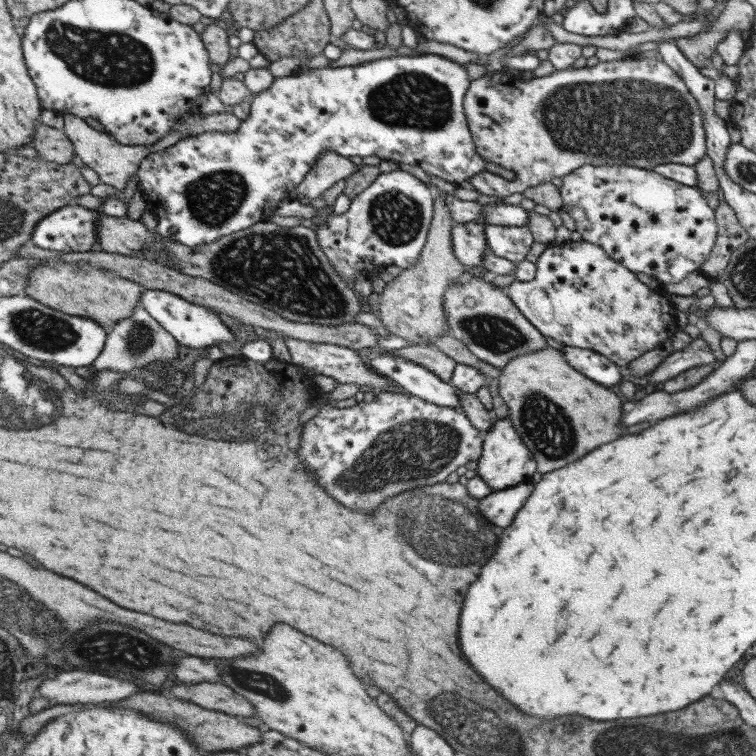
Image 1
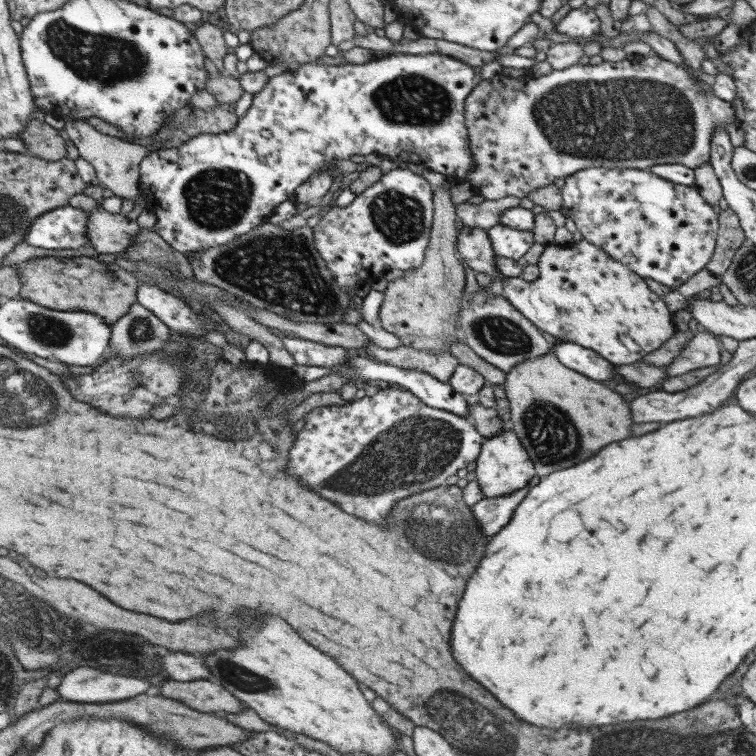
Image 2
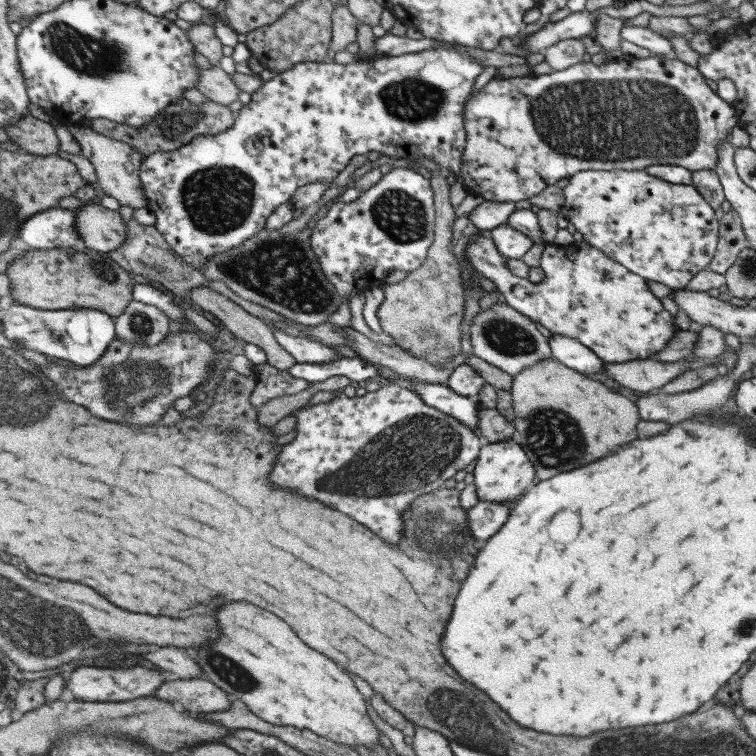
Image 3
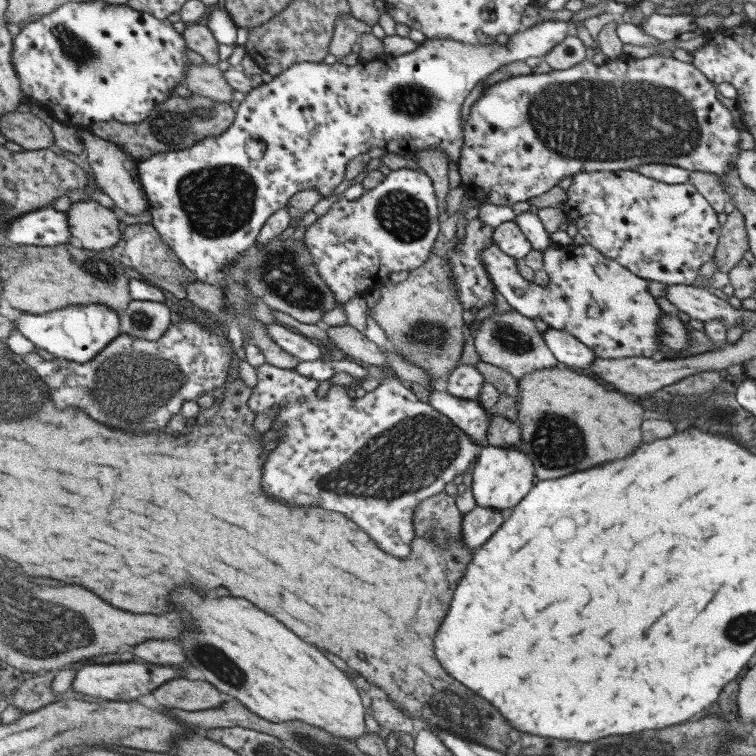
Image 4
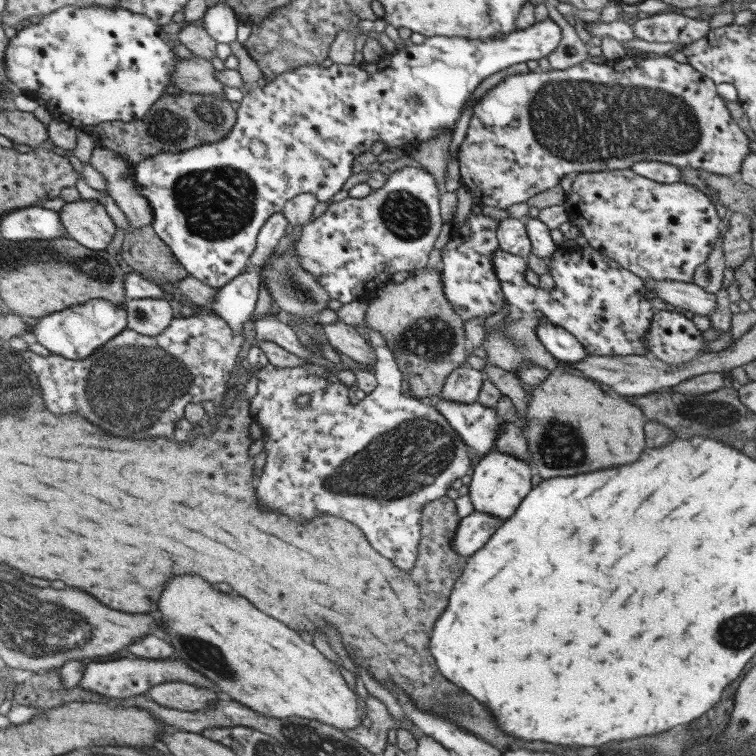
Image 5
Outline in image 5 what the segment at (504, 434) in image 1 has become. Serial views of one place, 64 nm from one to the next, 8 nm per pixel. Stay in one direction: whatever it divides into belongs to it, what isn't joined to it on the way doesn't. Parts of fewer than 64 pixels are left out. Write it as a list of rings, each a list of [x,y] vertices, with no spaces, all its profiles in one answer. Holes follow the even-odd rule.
[[[496,449],[477,461],[478,464],[474,467],[469,484],[469,496],[474,510],[491,514],[499,519],[508,519],[533,489],[530,481],[532,478],[530,465],[525,460],[520,460],[519,457],[508,456],[507,453]]]

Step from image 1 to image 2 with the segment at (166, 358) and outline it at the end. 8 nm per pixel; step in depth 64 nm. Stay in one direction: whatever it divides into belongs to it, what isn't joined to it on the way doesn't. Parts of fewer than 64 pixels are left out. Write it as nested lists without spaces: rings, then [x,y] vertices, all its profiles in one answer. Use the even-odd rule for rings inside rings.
[[[132,304],[130,312],[111,326],[110,351],[106,351],[98,366],[108,362],[108,358],[128,362],[134,358],[146,358],[156,351],[163,352],[168,346],[170,331],[162,319],[156,318],[144,306]]]

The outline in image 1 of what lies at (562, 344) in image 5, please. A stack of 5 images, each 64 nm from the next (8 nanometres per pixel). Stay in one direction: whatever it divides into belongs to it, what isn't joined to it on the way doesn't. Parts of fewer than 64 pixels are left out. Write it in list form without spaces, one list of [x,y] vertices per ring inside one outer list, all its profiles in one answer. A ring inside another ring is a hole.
[[[565,346],[561,352],[568,365],[599,385],[609,389],[616,389],[617,382],[621,382],[620,368],[608,358],[590,349]]]

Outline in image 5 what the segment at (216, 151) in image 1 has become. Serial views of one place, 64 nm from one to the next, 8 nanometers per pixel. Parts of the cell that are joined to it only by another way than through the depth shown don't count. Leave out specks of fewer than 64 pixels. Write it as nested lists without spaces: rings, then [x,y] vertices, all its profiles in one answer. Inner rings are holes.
[[[548,18],[544,21],[536,21],[525,29],[508,33],[499,39],[468,40],[462,37],[427,37],[422,44],[412,44],[401,51],[395,52],[386,60],[379,59],[378,62],[373,63],[362,62],[359,65],[334,63],[328,68],[316,64],[299,65],[290,71],[279,74],[274,79],[255,85],[249,93],[246,93],[242,101],[240,101],[240,107],[237,109],[237,121],[234,123],[233,130],[222,140],[212,144],[202,144],[181,153],[162,152],[135,163],[135,189],[140,196],[145,196],[148,202],[151,203],[154,218],[150,225],[154,232],[156,232],[158,238],[161,238],[173,250],[186,272],[212,288],[222,288],[245,270],[249,264],[249,258],[256,248],[260,229],[273,214],[281,212],[286,202],[290,201],[291,198],[309,192],[320,202],[332,199],[334,194],[340,192],[342,186],[346,184],[352,164],[354,164],[354,158],[360,156],[363,152],[370,151],[375,142],[385,142],[388,147],[405,146],[410,150],[418,146],[418,144],[430,140],[433,136],[439,135],[442,131],[453,132],[454,124],[460,118],[465,103],[469,101],[477,86],[484,79],[515,64],[526,63],[528,60],[540,60],[540,58],[548,56],[551,52],[554,52],[555,48],[558,48],[561,36],[562,31],[559,24]]]

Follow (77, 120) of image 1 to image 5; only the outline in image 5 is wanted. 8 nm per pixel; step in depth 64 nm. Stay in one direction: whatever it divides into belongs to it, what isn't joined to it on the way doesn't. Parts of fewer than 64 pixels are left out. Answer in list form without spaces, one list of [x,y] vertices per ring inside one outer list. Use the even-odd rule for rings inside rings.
[[[96,142],[90,164],[108,181],[106,192],[124,212],[131,228],[153,222],[151,203],[135,189],[134,163]]]

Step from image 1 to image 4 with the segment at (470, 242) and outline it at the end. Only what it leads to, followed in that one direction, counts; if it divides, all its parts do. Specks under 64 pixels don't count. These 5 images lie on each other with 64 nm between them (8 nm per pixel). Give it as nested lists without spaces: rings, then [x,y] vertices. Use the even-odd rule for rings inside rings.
[[[494,243],[488,248],[483,248],[481,259],[495,284],[495,289],[508,301],[515,312],[530,319],[542,318],[548,327],[568,332],[568,335],[576,337],[582,344],[588,346],[596,357],[604,360],[620,360],[632,356],[658,356],[661,347],[658,330],[664,312],[648,291],[648,281],[636,276],[636,273],[630,272],[615,260],[604,256],[604,253],[598,252],[592,245],[588,243],[584,245],[573,243],[569,247],[554,245],[546,250],[544,269],[549,276],[549,283],[546,286],[526,280],[519,273],[517,260],[502,252]]]

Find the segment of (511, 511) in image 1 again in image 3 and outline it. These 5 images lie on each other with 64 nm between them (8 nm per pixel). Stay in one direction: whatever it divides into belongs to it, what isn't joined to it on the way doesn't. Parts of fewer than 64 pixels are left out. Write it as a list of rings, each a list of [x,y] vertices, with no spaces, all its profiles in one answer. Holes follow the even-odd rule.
[[[480,502],[467,510],[467,525],[476,540],[488,540],[508,520],[512,503]]]

